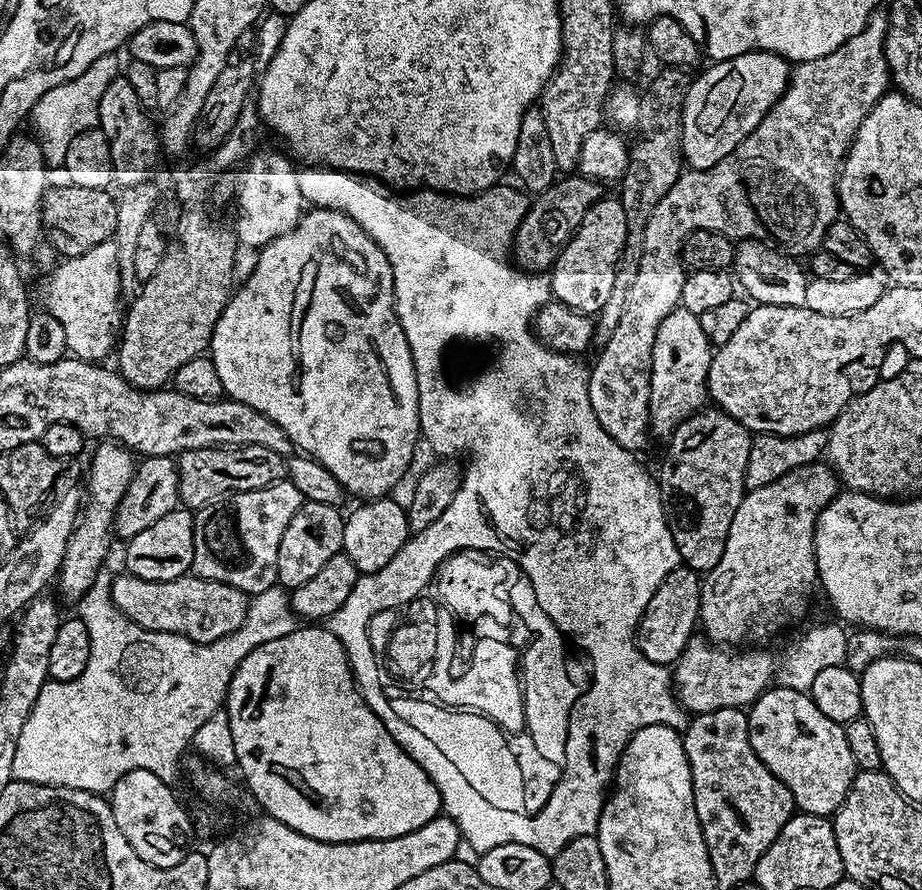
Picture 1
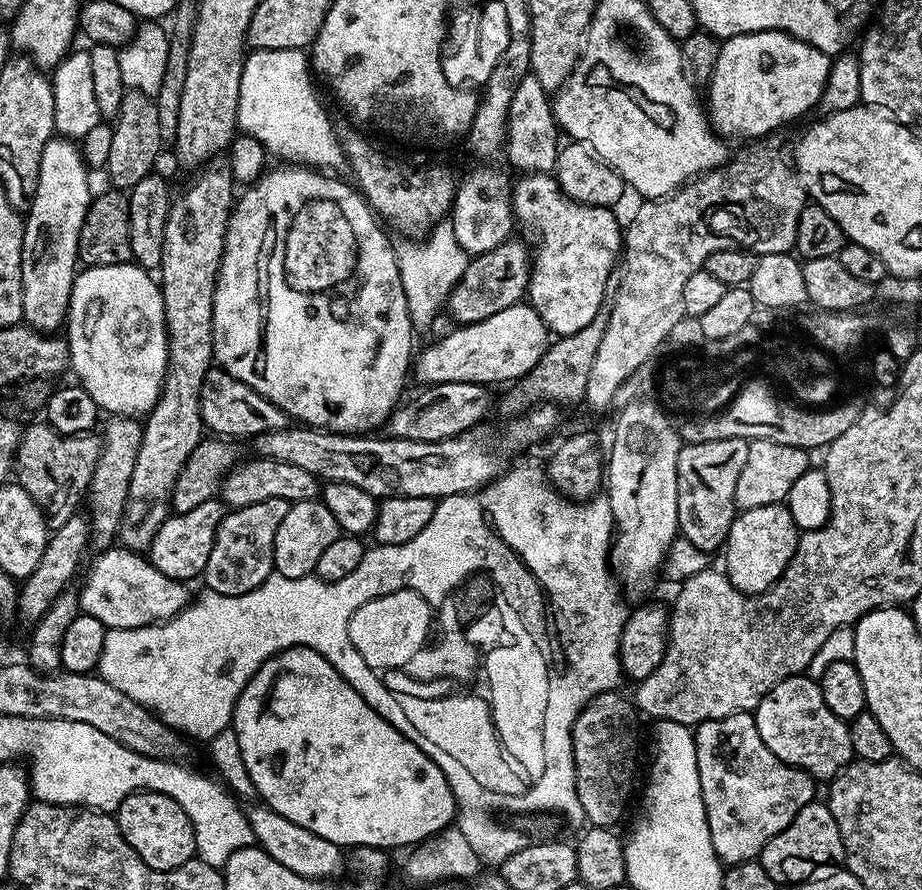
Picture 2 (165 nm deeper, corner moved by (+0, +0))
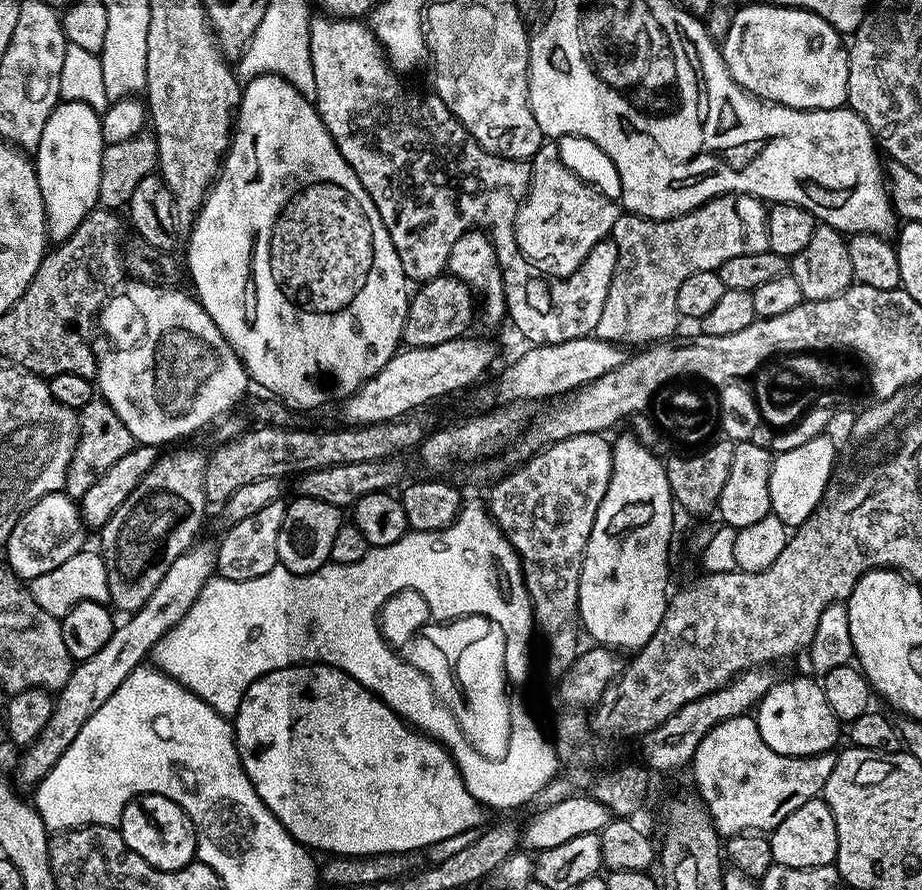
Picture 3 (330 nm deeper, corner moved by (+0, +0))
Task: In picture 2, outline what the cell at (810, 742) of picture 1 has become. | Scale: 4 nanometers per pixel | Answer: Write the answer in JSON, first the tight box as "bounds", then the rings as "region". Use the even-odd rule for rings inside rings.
{"bounds":[754,674,854,782],"region":[[[807,674],[778,682],[762,697],[754,715],[764,745],[782,762],[809,772],[817,782],[831,781],[854,759],[848,724],[829,710],[819,683]]]}

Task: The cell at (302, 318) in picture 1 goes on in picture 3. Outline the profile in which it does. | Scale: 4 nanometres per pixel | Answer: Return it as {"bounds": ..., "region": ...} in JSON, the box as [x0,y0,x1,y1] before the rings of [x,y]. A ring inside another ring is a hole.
{"bounds":[186,75,410,410],"region":[[[262,75],[255,76],[243,85],[240,94],[240,107],[236,109],[234,117],[234,127],[232,130],[232,141],[228,144],[228,150],[224,154],[224,162],[220,165],[220,172],[216,176],[216,181],[212,187],[208,189],[208,197],[204,200],[204,205],[200,208],[200,213],[196,216],[196,221],[192,224],[188,236],[188,264],[186,260],[186,272],[192,275],[192,284],[194,295],[200,301],[201,306],[206,310],[206,314],[210,314],[210,318],[214,318],[214,326],[218,326],[218,330],[222,330],[222,334],[226,338],[226,342],[230,342],[230,346],[238,354],[238,358],[244,363],[244,368],[248,371],[248,379],[253,385],[261,384],[268,392],[276,395],[275,399],[283,404],[289,410],[297,410],[296,408],[320,408],[323,404],[328,404],[331,400],[339,401],[345,396],[349,396],[351,392],[356,392],[370,378],[374,378],[374,374],[378,374],[378,370],[382,370],[382,366],[386,366],[386,362],[390,362],[390,358],[395,356],[402,344],[404,335],[404,323],[406,322],[406,314],[408,313],[408,301],[410,299],[410,281],[404,275],[402,270],[402,262],[398,258],[398,250],[394,250],[394,242],[390,242],[390,234],[386,230],[386,226],[382,222],[382,218],[378,214],[378,210],[374,206],[374,202],[370,198],[370,194],[366,194],[366,190],[362,186],[362,182],[358,182],[358,174],[354,174],[354,170],[346,162],[346,158],[342,158],[342,154],[338,150],[338,146],[334,142],[332,135],[326,130],[326,126],[322,122],[322,118],[316,113],[316,105],[307,96],[303,96],[301,92],[295,88],[290,81],[283,80],[280,76]]]}

